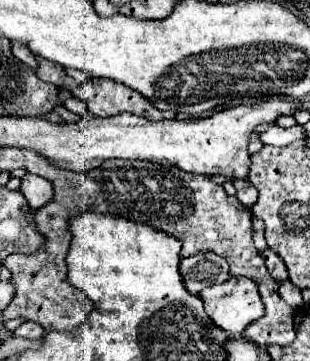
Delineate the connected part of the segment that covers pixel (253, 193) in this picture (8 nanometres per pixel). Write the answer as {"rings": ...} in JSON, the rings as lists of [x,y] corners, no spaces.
{"rings":[[[237,180],[233,182],[237,198],[248,208],[257,201],[258,191],[248,181]]]}

